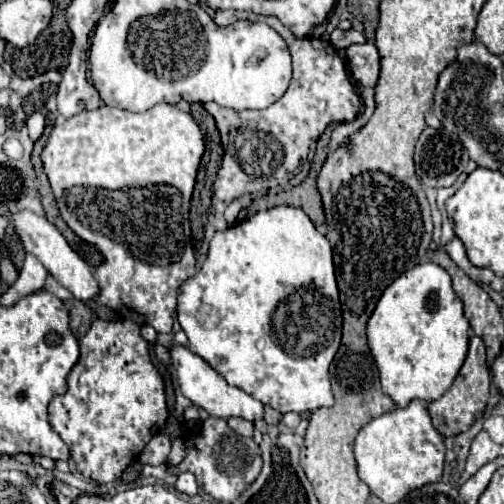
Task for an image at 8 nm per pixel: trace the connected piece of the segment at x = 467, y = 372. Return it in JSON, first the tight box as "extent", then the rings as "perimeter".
{"extent":[428,337,490,437],"perimeter":[[[472,337],[470,339],[470,347],[468,347],[468,355],[466,355],[466,361],[460,369],[460,373],[456,375],[452,387],[436,401],[428,403],[428,413],[432,417],[432,425],[436,427],[436,431],[442,435],[442,437],[454,437],[458,433],[464,433],[468,429],[468,425],[462,425],[460,423],[460,417],[464,413],[470,413],[470,415],[480,415],[488,403],[488,397],[490,397],[490,371],[488,371],[488,365],[486,365],[486,351],[484,351],[484,343],[480,337]]]}

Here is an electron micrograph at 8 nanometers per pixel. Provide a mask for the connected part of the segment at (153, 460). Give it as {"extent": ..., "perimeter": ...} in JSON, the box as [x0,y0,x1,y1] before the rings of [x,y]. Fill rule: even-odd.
{"extent":[140,435,170,465],"perimeter":[[[154,435],[146,445],[146,449],[140,453],[140,461],[150,465],[160,465],[166,463],[168,453],[170,453],[170,439],[166,435]]]}

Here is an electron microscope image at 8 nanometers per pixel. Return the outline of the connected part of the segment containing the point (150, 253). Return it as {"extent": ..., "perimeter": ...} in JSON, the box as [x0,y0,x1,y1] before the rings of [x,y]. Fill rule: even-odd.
{"extent":[42,103,204,333],"perimeter":[[[160,103],[154,105],[152,109],[144,111],[144,113],[130,113],[124,109],[114,109],[114,107],[98,107],[96,111],[82,111],[70,119],[66,119],[62,125],[56,125],[50,133],[48,145],[42,151],[42,163],[44,163],[44,171],[48,175],[52,193],[56,197],[58,209],[62,219],[66,221],[66,225],[84,241],[92,243],[102,255],[104,261],[102,265],[96,269],[94,277],[100,285],[100,295],[98,295],[98,303],[106,305],[114,311],[120,311],[124,317],[140,323],[140,325],[152,325],[158,333],[170,333],[172,331],[172,323],[174,323],[174,315],[176,315],[176,295],[178,295],[178,287],[184,279],[192,277],[196,273],[194,269],[194,249],[190,243],[190,223],[188,223],[188,207],[190,207],[190,197],[194,190],[194,181],[196,181],[196,171],[198,171],[198,163],[202,159],[204,153],[204,137],[200,127],[196,125],[196,121],[192,119],[190,113],[184,113],[180,109],[176,109],[174,105],[168,103]]]}

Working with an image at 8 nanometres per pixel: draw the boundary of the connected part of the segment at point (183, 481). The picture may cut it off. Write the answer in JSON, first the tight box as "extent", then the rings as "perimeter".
{"extent":[174,473,198,495],"perimeter":[[[180,473],[178,479],[176,479],[176,485],[174,485],[178,491],[186,493],[186,495],[196,495],[198,493],[198,483],[196,483],[196,477],[192,473]]]}

